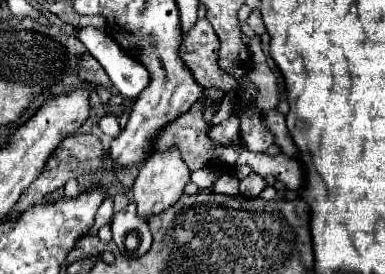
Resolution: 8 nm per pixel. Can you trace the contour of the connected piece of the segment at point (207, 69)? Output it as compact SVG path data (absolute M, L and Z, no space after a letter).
M199 18L195 26L183 36L183 44L179 48L179 56L191 68L195 80L203 88L237 88L237 80L233 76L225 76L223 70L217 66L219 54L219 38L211 28L207 18Z

